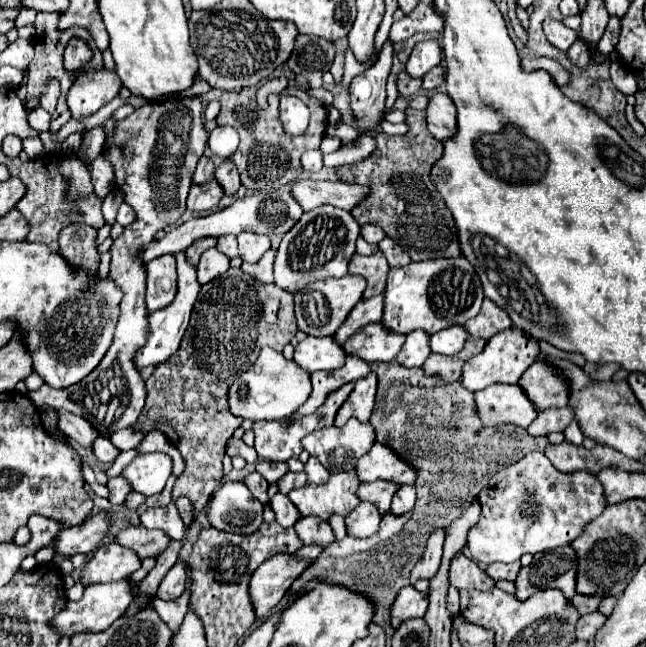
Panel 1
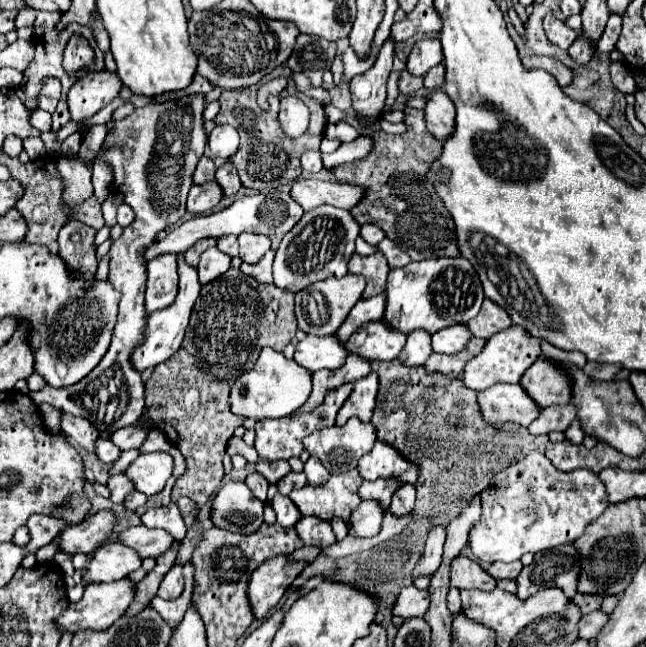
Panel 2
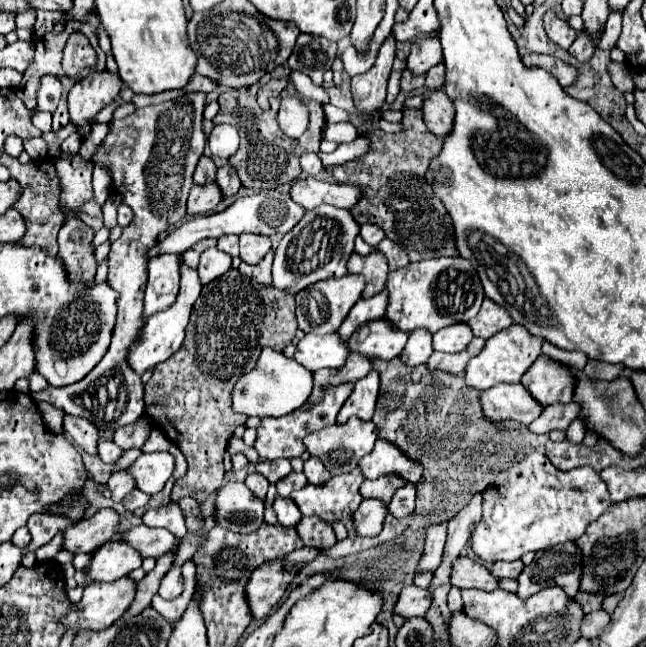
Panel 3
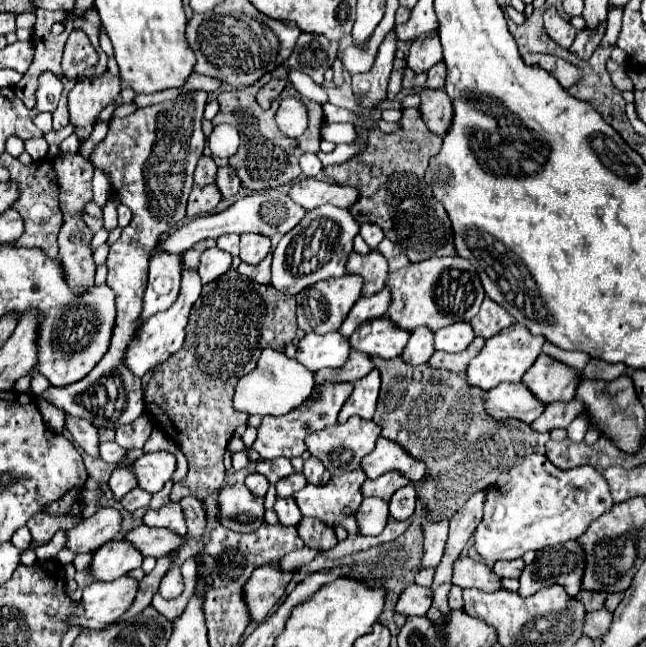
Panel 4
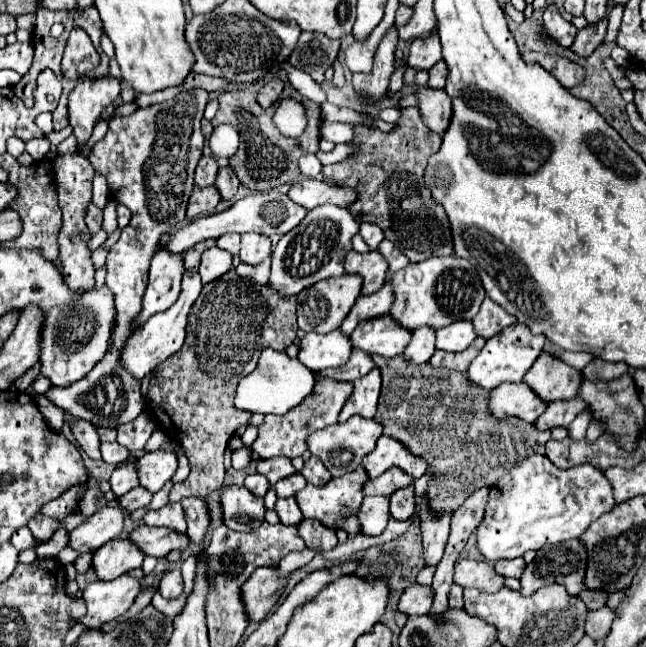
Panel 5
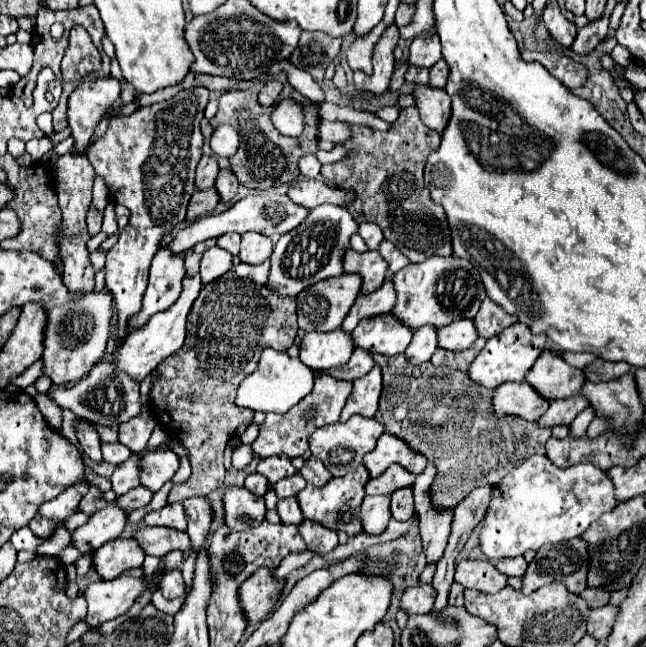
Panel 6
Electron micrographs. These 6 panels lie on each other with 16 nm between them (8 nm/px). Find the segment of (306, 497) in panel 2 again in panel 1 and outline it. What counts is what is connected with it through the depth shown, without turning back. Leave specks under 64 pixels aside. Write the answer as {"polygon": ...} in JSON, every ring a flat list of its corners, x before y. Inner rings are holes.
{"polygon":[[340,472,332,474,326,484,304,484,302,488,288,492,288,498,300,510,302,516,314,514,322,520,328,520,332,514,348,516,348,512,352,512,352,508,358,506,358,486,360,480,356,480,356,472]]}

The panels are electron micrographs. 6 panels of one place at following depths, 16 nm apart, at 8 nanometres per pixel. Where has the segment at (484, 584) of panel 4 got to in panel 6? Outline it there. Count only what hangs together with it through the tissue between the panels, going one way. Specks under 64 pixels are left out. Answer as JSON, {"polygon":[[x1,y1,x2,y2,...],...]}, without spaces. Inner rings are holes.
{"polygon":[[460,560,456,564,454,582,480,592,498,592,506,586,506,578,486,560]]}

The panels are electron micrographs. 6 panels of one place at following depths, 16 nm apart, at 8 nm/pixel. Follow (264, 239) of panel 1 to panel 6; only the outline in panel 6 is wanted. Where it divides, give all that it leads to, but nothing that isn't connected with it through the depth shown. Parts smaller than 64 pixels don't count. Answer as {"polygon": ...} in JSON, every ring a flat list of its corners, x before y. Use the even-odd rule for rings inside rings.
{"polygon":[[248,232,242,234,242,248,240,248,240,260,246,264,262,264,272,254,272,242,268,236]]}

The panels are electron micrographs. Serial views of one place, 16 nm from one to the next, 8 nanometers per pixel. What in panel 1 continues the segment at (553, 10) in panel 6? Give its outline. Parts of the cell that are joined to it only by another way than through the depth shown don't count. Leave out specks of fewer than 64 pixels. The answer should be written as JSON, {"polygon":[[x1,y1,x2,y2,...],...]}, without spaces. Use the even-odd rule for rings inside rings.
{"polygon":[[546,18,544,20,544,34,546,34,546,40,556,46,558,50,568,50,576,38,578,38,578,32,576,30,570,30,566,28,562,22,558,20,552,20,552,18]]}

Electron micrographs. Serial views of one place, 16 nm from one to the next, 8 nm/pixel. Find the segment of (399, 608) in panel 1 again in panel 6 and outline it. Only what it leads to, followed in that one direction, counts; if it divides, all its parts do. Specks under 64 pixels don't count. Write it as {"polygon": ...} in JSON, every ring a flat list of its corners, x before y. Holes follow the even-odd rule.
{"polygon":[[430,584,410,586,400,600,400,610,404,610,406,614,428,614,434,606,434,596,436,590,430,588]]}

